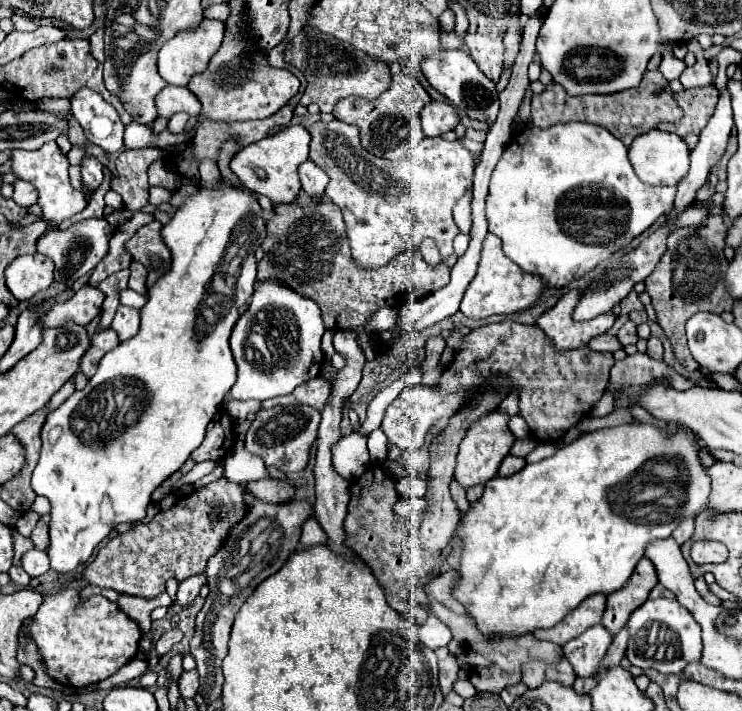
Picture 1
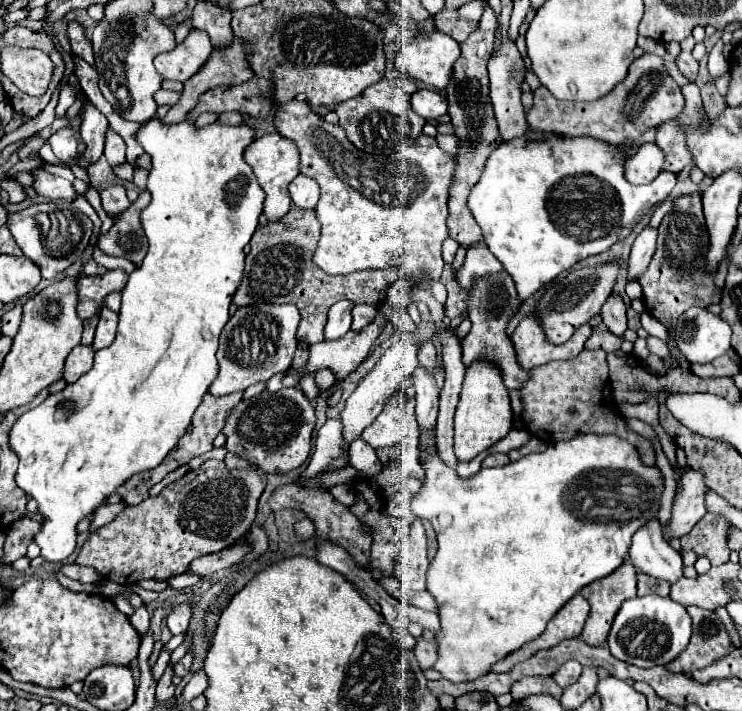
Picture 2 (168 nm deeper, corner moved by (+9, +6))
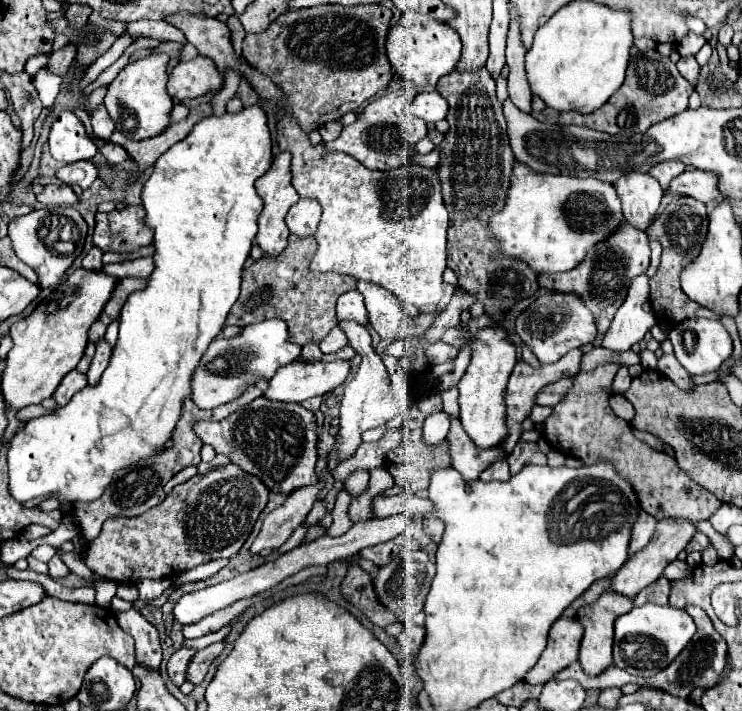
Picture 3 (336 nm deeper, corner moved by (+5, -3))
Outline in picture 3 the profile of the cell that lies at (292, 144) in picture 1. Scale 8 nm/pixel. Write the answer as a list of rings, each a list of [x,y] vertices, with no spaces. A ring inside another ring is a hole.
[[[278,153],[272,157],[272,165],[268,169],[268,173],[264,173],[262,177],[258,177],[256,181],[256,191],[258,195],[264,199],[264,209],[258,217],[258,235],[256,235],[256,243],[262,247],[264,255],[276,255],[280,253],[286,243],[288,243],[288,227],[286,227],[286,213],[288,209],[300,199],[300,195],[296,193],[296,189],[292,187],[292,169],[290,169],[290,153]]]

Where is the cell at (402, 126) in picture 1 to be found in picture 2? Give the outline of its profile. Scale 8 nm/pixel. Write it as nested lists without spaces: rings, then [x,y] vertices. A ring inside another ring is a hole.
[[[408,76],[394,80],[380,80],[366,88],[360,96],[350,98],[336,106],[336,114],[340,118],[340,126],[346,130],[348,140],[362,152],[370,154],[392,154],[400,152],[404,146],[412,144],[426,124],[422,116],[418,116],[410,106],[410,96],[416,92],[414,80]]]

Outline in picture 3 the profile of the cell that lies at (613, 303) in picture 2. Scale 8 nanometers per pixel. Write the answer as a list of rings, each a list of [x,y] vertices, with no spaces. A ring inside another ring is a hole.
[[[624,225],[618,229],[618,233],[614,233],[612,237],[608,237],[606,241],[602,241],[594,249],[590,249],[588,257],[576,269],[566,271],[566,273],[544,273],[538,277],[538,283],[542,287],[554,289],[554,291],[562,291],[562,293],[574,291],[574,293],[582,295],[588,309],[592,309],[592,313],[596,317],[598,331],[606,333],[608,325],[612,323],[612,317],[616,315],[616,309],[624,301],[626,283],[630,283],[634,277],[642,275],[648,269],[648,263],[650,263],[648,235],[630,225]]]

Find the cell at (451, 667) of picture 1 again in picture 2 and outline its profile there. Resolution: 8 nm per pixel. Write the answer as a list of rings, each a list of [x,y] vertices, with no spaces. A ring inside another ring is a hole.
[[[422,636],[416,638],[414,654],[416,654],[416,660],[418,660],[422,670],[430,668],[436,662],[436,642],[434,640],[424,640]]]

